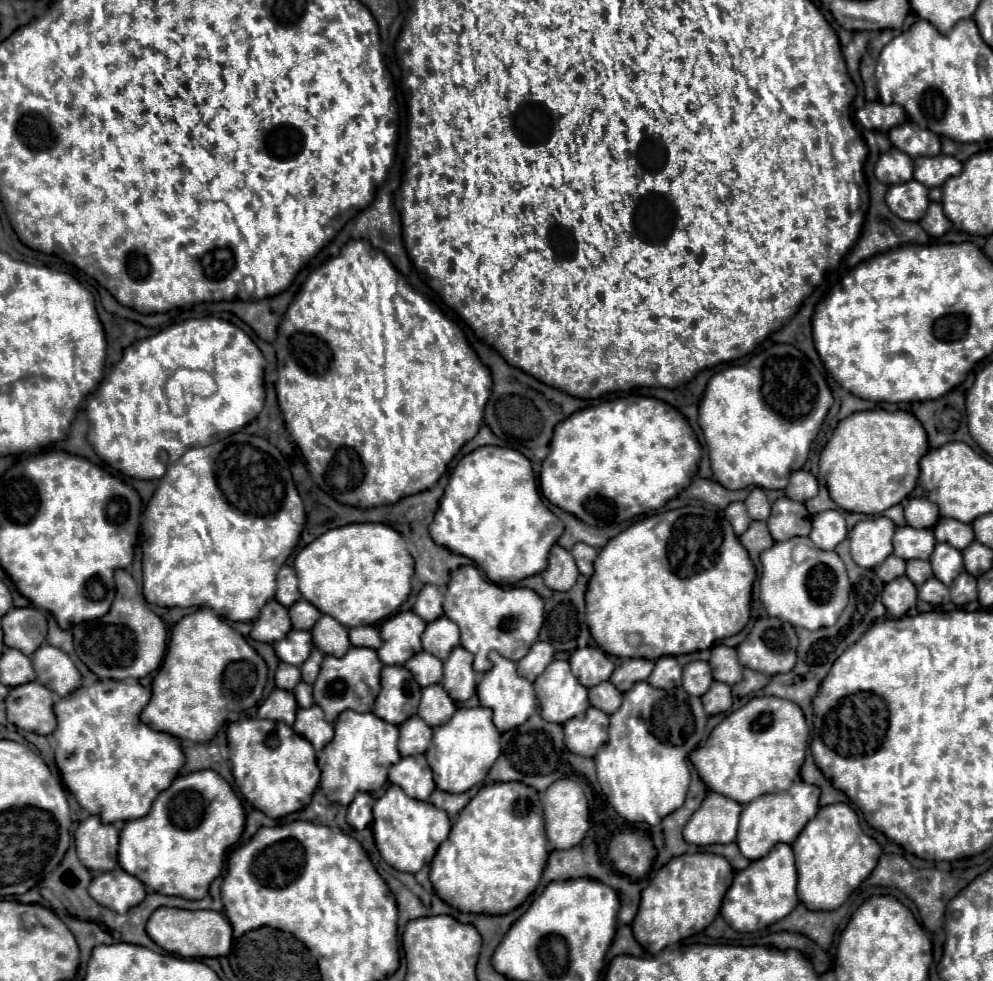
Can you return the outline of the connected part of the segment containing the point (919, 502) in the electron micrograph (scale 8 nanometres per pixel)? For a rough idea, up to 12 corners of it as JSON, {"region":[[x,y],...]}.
{"region":[[908,498],[904,516],[912,528],[932,528],[940,512],[928,498]]}

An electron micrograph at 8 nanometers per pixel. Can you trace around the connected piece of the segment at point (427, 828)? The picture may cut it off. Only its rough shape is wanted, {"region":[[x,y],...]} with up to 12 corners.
{"region":[[390,786],[374,804],[380,856],[400,872],[430,864],[450,818]]}

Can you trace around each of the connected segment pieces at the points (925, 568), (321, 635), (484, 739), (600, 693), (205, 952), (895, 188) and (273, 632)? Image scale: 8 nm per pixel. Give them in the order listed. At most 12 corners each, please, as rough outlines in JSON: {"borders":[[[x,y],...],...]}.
{"borders":[[[908,560],[906,576],[916,584],[932,578],[928,560]],[[328,614],[314,624],[312,638],[320,650],[344,656],[348,630]],[[458,708],[426,752],[436,786],[466,792],[500,756],[490,708]],[[612,682],[598,684],[588,698],[606,714],[622,704],[622,692]],[[158,908],[148,936],[182,958],[218,958],[232,946],[222,912]],[[918,180],[892,184],[886,204],[902,220],[920,220],[928,188]],[[272,598],[250,638],[276,642],[290,632],[288,610]]]}

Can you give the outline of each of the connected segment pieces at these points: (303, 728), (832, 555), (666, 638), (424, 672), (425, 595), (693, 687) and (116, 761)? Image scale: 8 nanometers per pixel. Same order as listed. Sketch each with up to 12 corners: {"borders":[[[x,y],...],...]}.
{"borders":[[[320,706],[296,712],[294,732],[314,750],[322,750],[334,736]],[[810,538],[764,550],[760,600],[808,630],[836,624],[850,594],[836,552]],[[648,516],[598,554],[586,620],[612,656],[738,634],[756,568],[724,516]],[[418,652],[404,666],[422,688],[442,680],[442,662]],[[426,584],[414,612],[432,622],[442,616],[442,590]],[[694,660],[684,666],[682,688],[702,696],[712,684],[708,662]],[[98,680],[54,704],[66,788],[106,824],[144,818],[184,766],[140,722],[150,690]]]}

